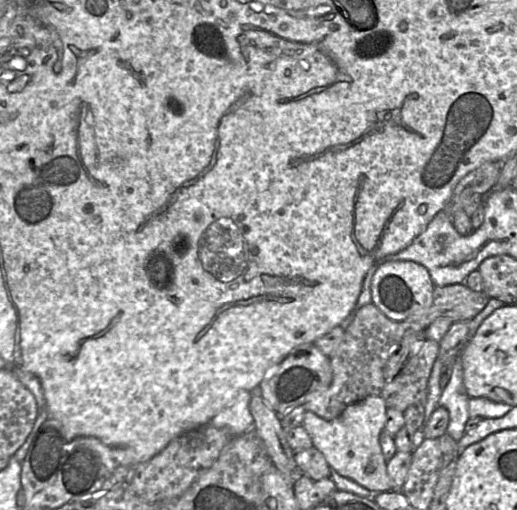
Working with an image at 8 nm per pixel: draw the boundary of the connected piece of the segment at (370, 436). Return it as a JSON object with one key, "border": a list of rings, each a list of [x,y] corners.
{"border":[[[369,396],[362,401],[348,405],[333,420],[325,420],[306,411],[302,427],[309,434],[313,446],[323,454],[329,467],[341,476],[349,478],[371,491],[391,491],[387,461],[379,443],[379,436],[386,423],[386,410],[386,403],[382,396]]]}

